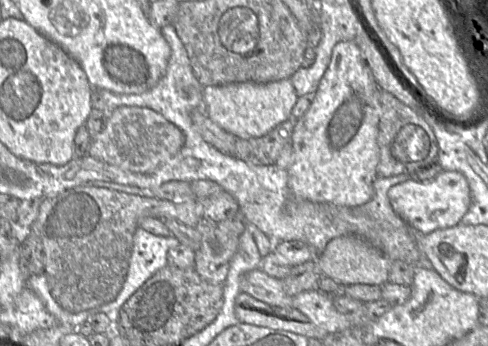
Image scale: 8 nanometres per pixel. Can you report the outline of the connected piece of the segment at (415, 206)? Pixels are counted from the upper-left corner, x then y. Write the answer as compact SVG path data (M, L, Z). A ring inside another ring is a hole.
M442 171L431 181L407 180L392 186L387 195L397 216L409 228L416 229L424 235L458 225L471 204L468 182L456 171Z

